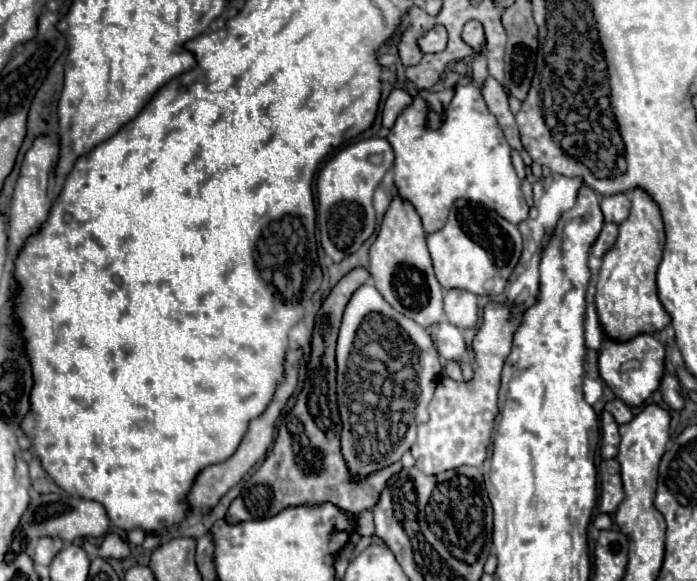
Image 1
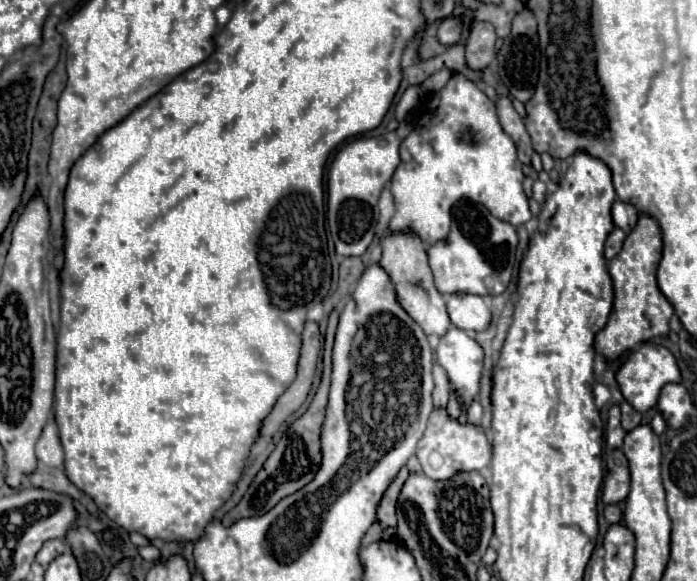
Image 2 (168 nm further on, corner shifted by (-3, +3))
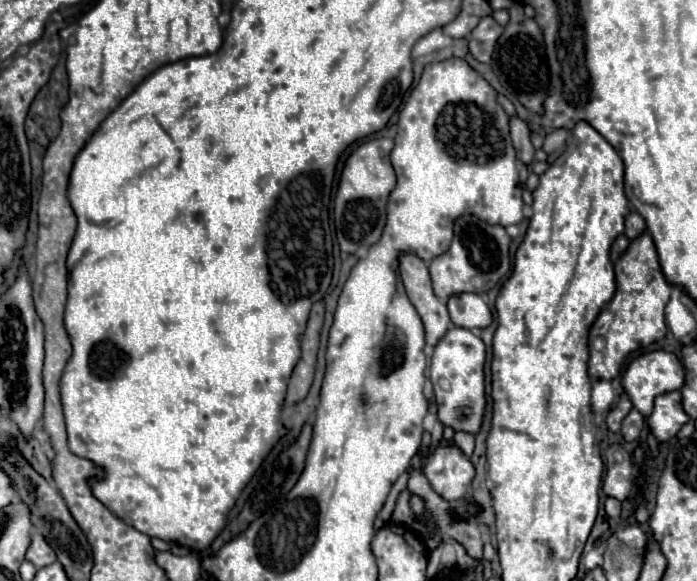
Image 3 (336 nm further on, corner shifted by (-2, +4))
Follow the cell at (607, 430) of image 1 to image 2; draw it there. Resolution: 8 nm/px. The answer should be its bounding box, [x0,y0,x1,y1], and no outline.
[607,405,625,449]

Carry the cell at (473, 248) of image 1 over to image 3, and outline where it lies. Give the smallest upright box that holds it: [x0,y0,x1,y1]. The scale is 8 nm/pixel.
[430,216,510,298]

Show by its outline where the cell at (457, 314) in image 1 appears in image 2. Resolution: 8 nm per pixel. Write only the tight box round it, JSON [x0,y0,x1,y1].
[447,293,491,331]

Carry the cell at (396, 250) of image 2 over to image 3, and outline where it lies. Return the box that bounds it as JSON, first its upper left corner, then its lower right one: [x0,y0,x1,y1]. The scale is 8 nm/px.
[400,254,450,346]

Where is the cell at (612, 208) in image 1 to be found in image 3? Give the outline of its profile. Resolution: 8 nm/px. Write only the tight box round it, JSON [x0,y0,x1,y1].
[624,212,646,240]

